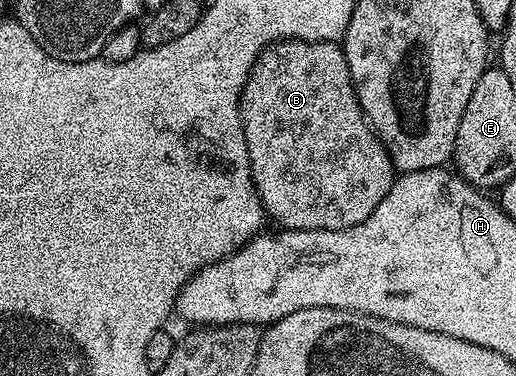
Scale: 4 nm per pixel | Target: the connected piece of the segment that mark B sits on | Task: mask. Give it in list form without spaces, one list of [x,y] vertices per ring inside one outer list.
[[[280,40],[265,48],[256,60],[256,65],[250,70],[248,81],[244,83],[244,89],[240,95],[240,122],[246,138],[252,181],[256,187],[260,205],[264,207],[265,213],[271,219],[273,216],[280,223],[277,225],[281,229],[338,230],[339,228],[349,228],[358,222],[366,222],[366,218],[370,218],[370,214],[374,214],[374,206],[378,206],[378,202],[382,202],[382,198],[386,198],[393,180],[398,175],[396,169],[392,167],[390,154],[384,148],[383,142],[376,137],[375,130],[368,123],[368,119],[364,117],[364,111],[360,108],[356,92],[352,89],[352,79],[350,70],[346,66],[343,47],[331,40],[322,42]]]

